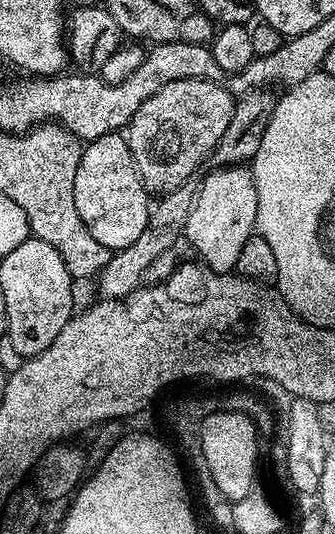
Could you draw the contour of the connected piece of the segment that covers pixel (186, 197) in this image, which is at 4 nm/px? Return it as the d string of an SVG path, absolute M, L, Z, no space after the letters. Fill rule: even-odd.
M190 184L182 185L177 187L173 191L162 194L158 198L159 201L152 204L149 208L149 219L145 223L145 231L141 231L140 237L137 239L137 243L133 243L129 247L118 250L114 255L111 256L109 261L105 263L105 267L98 275L97 284L99 284L99 289L104 298L107 299L118 299L120 297L125 297L127 294L131 293L133 290L140 288L141 282L144 280L143 272L146 274L150 270L152 262L155 261L157 255L161 251L172 248L176 243L175 240L180 240L181 234L187 228L187 220L189 219L189 211L191 210L191 204L195 202L196 190L192 188Z

